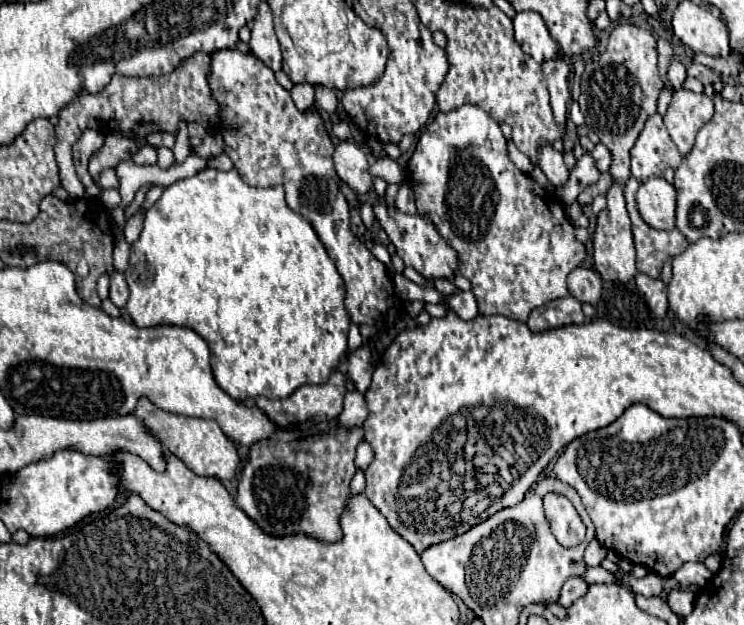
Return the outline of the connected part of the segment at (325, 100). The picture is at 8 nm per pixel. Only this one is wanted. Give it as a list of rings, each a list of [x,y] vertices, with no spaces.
[[[316,87],[316,105],[328,113],[334,113],[336,105],[338,105],[336,93],[328,87]]]

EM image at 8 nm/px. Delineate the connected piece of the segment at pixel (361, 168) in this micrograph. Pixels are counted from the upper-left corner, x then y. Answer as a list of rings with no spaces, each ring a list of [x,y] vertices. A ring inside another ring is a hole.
[[[340,141],[334,149],[334,167],[338,177],[356,193],[364,195],[372,187],[372,177],[368,173],[368,161],[360,147],[348,141]]]

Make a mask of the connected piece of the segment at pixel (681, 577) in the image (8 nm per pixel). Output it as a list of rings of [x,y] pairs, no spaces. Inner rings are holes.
[[[686,563],[674,573],[674,579],[680,583],[680,587],[688,587],[688,585],[706,587],[708,581],[712,579],[712,573],[702,563]]]

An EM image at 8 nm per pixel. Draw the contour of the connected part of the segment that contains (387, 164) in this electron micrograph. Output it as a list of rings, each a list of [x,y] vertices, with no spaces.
[[[381,156],[377,158],[377,160],[372,165],[375,166],[373,169],[380,169],[379,176],[389,184],[401,183],[403,180],[401,167],[395,160],[392,160],[388,156]]]

